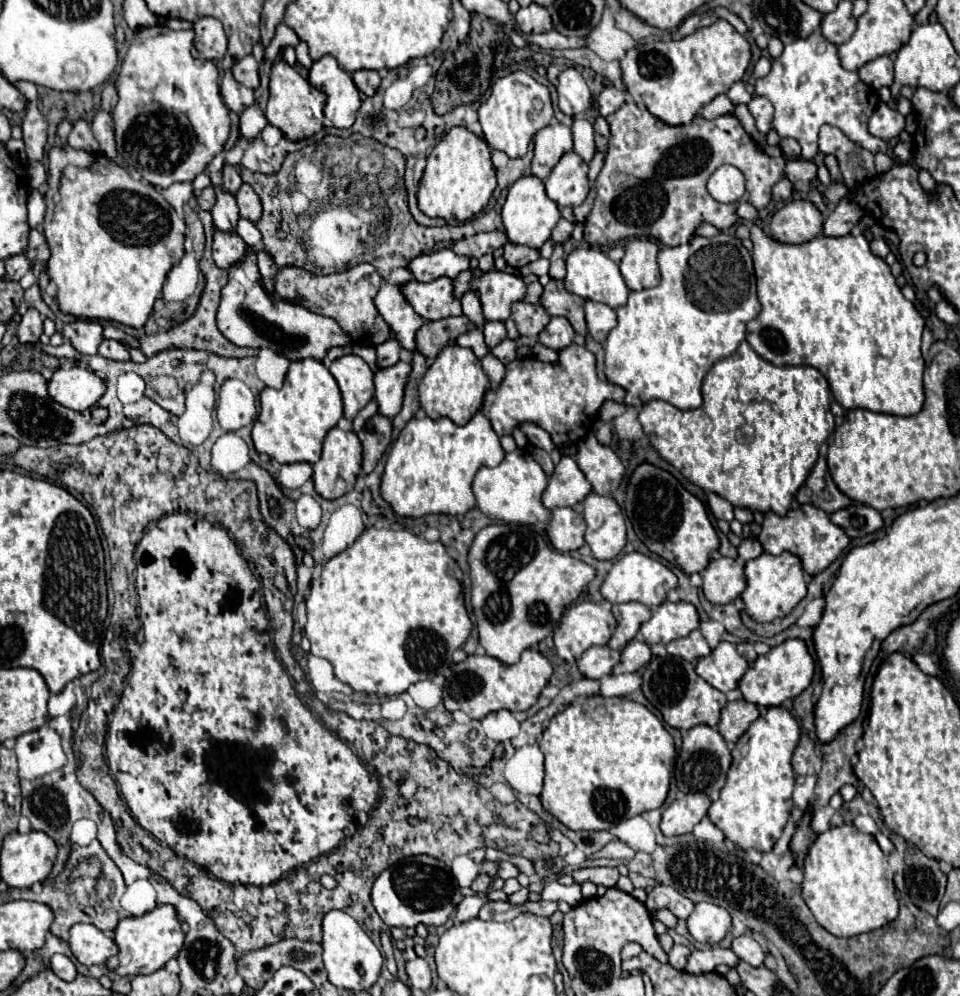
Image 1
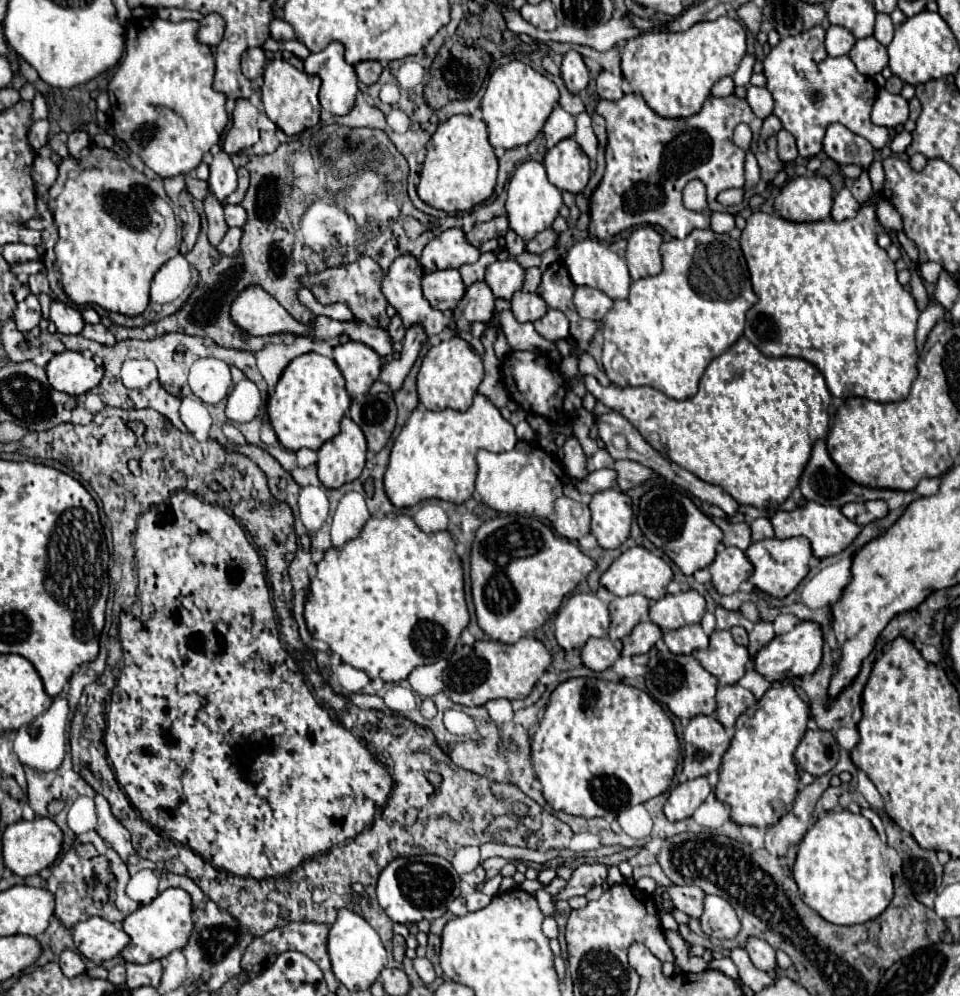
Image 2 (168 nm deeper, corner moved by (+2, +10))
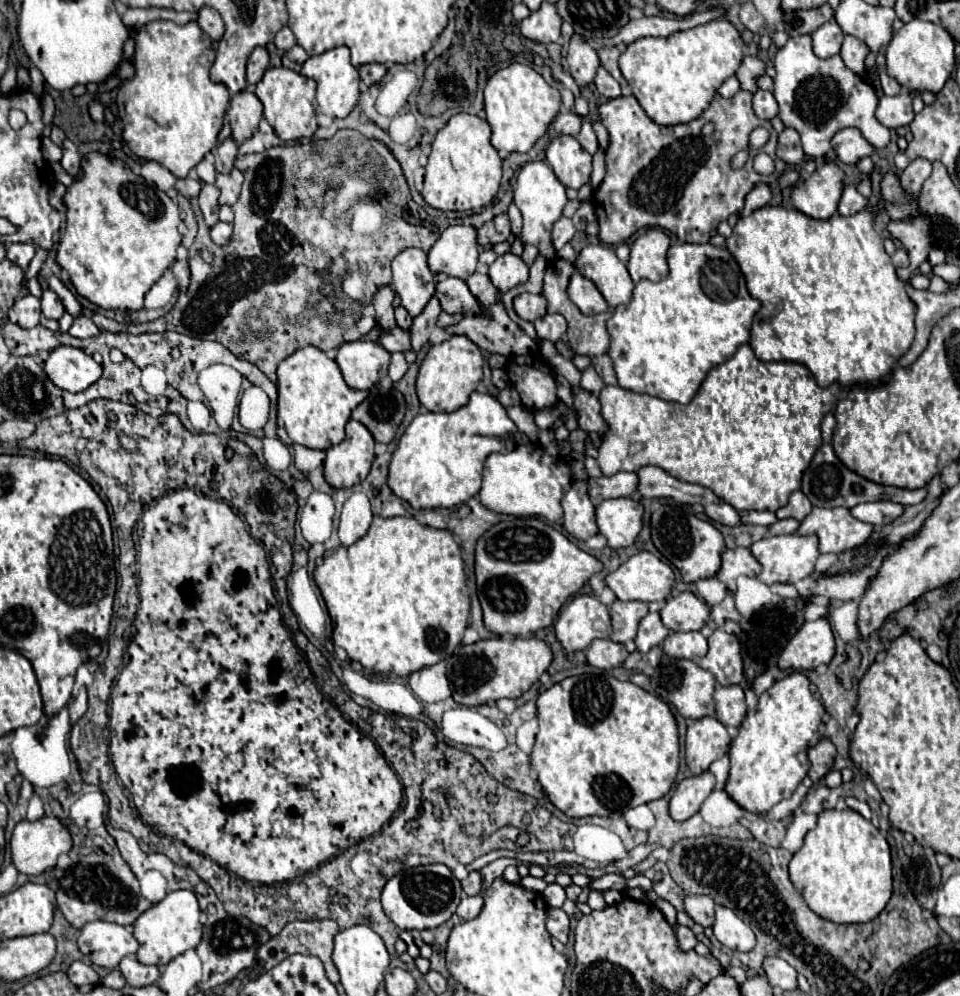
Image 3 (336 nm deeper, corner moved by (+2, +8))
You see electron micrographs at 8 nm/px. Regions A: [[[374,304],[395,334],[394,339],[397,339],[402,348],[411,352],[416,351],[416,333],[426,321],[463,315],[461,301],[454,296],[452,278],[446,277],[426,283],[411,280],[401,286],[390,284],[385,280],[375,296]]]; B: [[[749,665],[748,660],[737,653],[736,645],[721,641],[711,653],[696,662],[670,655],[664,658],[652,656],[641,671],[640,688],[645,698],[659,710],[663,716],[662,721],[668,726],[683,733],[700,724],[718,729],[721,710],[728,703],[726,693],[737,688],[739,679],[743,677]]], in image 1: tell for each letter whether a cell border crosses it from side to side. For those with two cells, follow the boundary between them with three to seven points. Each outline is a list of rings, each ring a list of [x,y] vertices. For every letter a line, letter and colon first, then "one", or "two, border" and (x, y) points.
A: two, border (400, 286), (402, 296), (426, 320)
B: two, border (695, 662), (696, 672), (711, 686), (725, 693)

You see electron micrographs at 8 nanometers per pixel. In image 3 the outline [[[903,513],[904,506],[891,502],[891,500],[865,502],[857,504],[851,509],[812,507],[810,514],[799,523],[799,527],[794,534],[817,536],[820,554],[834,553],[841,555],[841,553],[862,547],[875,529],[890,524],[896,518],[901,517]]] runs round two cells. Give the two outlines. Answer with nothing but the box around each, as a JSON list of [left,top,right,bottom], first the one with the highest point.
[[850,500,904,529],[794,507,875,555]]

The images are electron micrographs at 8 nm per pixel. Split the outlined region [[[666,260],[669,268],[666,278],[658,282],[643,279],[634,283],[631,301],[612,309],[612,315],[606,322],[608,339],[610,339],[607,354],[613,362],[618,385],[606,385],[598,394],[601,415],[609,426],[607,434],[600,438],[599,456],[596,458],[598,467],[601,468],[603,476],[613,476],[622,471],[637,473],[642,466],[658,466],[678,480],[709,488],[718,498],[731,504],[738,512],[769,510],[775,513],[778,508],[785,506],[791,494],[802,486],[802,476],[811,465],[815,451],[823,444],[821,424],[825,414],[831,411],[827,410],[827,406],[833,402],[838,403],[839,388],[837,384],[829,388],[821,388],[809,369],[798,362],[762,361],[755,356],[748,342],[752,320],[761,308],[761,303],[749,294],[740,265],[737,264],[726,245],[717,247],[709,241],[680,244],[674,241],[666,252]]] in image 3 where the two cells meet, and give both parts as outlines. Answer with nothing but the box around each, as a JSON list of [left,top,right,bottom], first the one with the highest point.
[[606,241,761,404],[596,343,839,513]]

